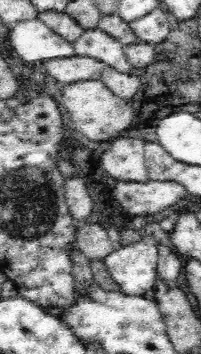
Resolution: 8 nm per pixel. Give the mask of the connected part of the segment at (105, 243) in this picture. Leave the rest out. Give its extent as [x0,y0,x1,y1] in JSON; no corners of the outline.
[75,223,118,261]

